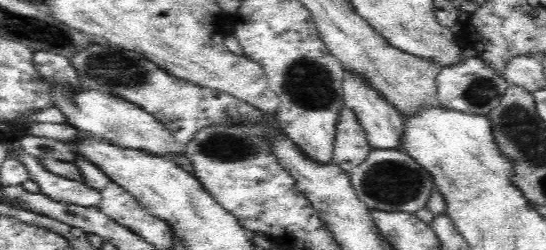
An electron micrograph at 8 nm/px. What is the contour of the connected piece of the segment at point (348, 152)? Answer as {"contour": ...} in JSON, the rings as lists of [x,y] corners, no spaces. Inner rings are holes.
{"contour":[[[349,105],[341,107],[337,117],[333,159],[339,161],[339,165],[341,165],[345,171],[350,172],[355,165],[361,164],[361,161],[367,158],[367,155],[372,149],[373,147],[369,144],[367,138],[367,131],[365,131],[365,127],[361,124],[359,115],[357,115],[355,109],[349,107]]]}

